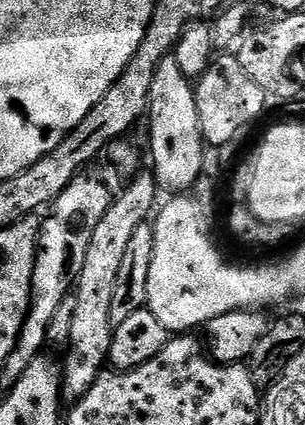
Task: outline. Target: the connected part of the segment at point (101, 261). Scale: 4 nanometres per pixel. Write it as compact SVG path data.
M146 174L146 176L141 176L139 175L137 177L139 180L135 184L128 185L119 196L117 193L116 199L104 214L104 218L100 218L100 226L96 226L96 230L92 234L92 242L88 246L88 254L84 258L84 266L78 271L76 277L76 287L72 292L74 301L72 338L70 339L69 349L65 353L65 356L67 355L66 364L64 360L64 367L62 368L62 394L70 402L78 400L87 392L99 372L103 371L105 364L102 363L107 363L110 355L110 343L114 337L114 329L116 327L110 320L112 318L112 302L120 292L120 277L123 275L126 266L128 246L132 242L132 234L136 234L136 230L140 225L147 223L151 219L152 213L155 211L154 199L160 195L160 189L153 175Z

